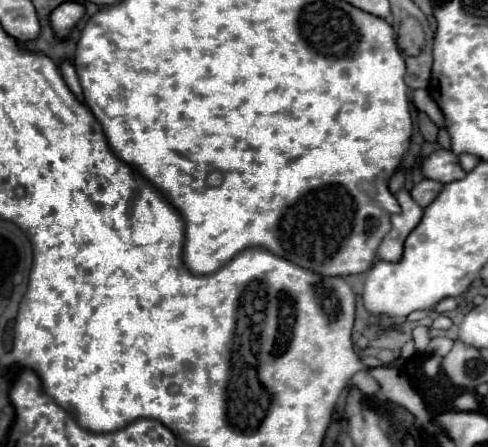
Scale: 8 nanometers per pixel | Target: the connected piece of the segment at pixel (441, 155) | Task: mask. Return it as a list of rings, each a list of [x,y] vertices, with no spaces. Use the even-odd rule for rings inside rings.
[[[436,149],[434,153],[430,153],[422,161],[422,173],[424,177],[440,183],[452,183],[466,177],[458,163],[458,157],[454,157],[454,153],[450,153],[448,149]]]

